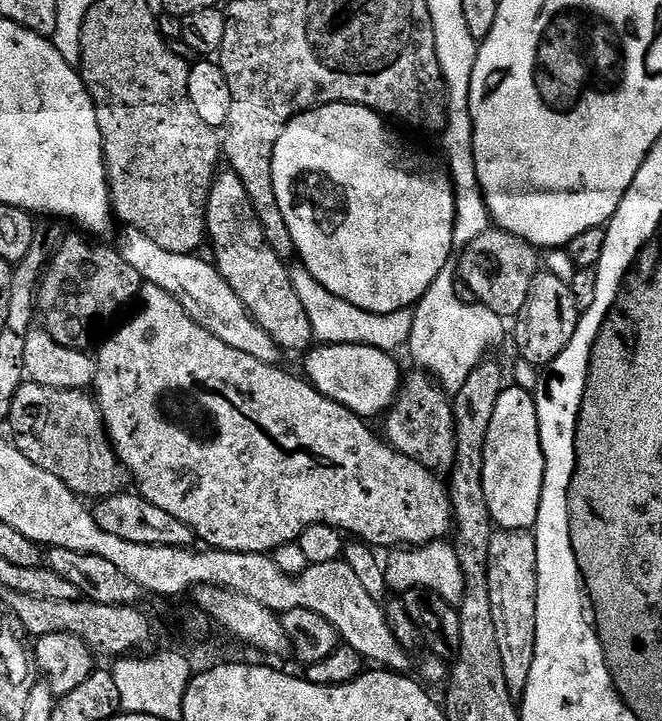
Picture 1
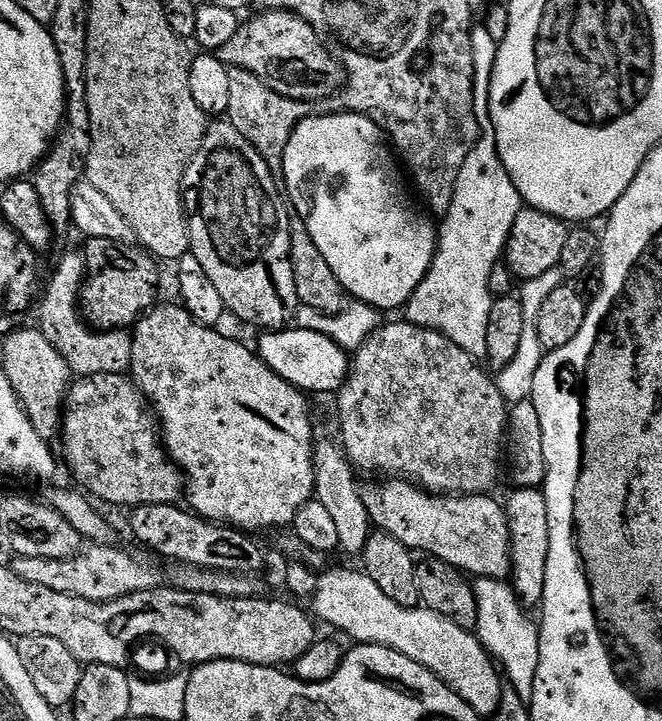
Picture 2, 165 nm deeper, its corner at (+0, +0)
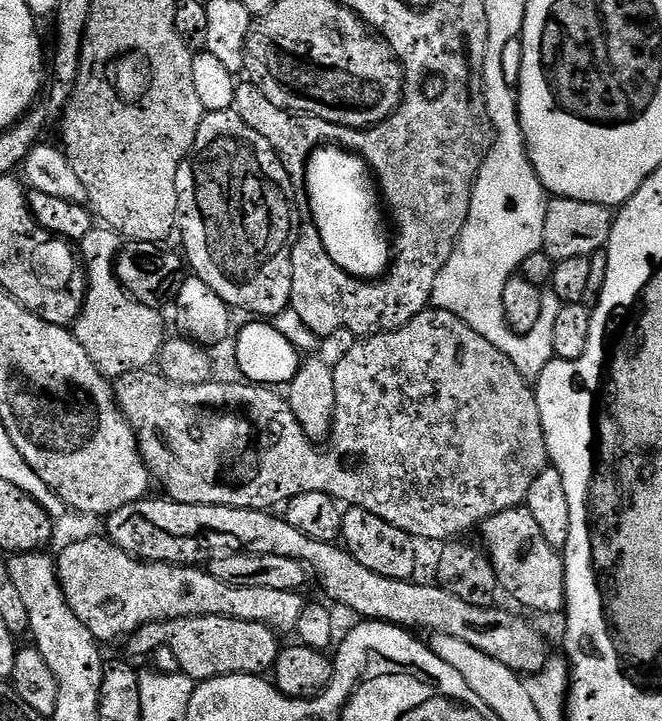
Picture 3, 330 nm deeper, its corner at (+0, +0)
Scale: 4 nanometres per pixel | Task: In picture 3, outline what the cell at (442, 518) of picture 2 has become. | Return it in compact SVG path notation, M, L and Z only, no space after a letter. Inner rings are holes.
M527 506L494 514L484 521L483 532L483 547L488 559L492 561L492 570L503 591L505 588L522 607L529 608L532 612L565 611L563 555L554 545L546 542L542 526L534 522L534 516Z

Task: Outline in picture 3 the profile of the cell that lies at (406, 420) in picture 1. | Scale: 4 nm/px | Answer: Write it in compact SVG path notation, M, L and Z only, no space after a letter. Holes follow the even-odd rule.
M441 308L425 310L415 316L406 326L393 332L379 332L377 336L360 338L356 345L341 358L335 361L336 400L335 418L332 424L332 433L326 447L328 452L317 450L317 445L306 438L305 431L299 426L290 410L287 399L278 396L275 389L265 385L253 385L247 382L240 384L222 384L208 381L196 387L186 387L184 384L172 383L163 373L146 369L127 372L125 376L115 381L116 398L124 417L136 432L140 454L153 477L164 486L165 495L182 505L220 505L234 506L235 509L258 509L269 511L274 506L285 505L298 494L326 493L334 500L349 507L365 508L370 514L378 514L390 526L398 526L406 534L410 534L417 541L444 540L451 541L460 538L463 532L471 528L479 529L484 521L494 514L505 512L511 508L519 508L527 501L530 486L549 467L548 447L542 430L542 414L538 414L538 402L531 383L524 381L522 373L516 369L516 364L507 355L505 349L494 346L482 338L466 322L462 322L454 314Z

